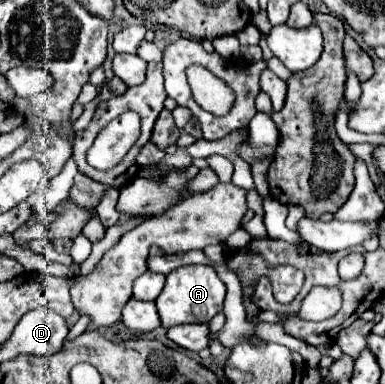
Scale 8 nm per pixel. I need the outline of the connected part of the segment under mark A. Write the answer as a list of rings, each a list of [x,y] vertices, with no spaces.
[[[193,264],[181,266],[167,274],[165,288],[157,298],[157,310],[161,316],[161,324],[165,328],[189,322],[209,322],[217,312],[223,310],[225,300],[225,284],[219,280],[217,272],[211,266]]]

